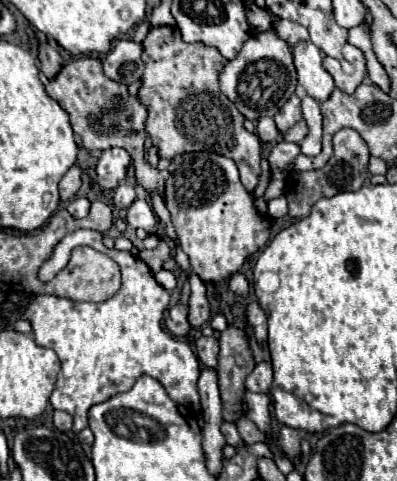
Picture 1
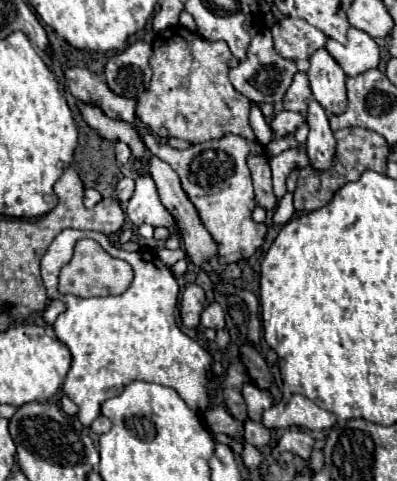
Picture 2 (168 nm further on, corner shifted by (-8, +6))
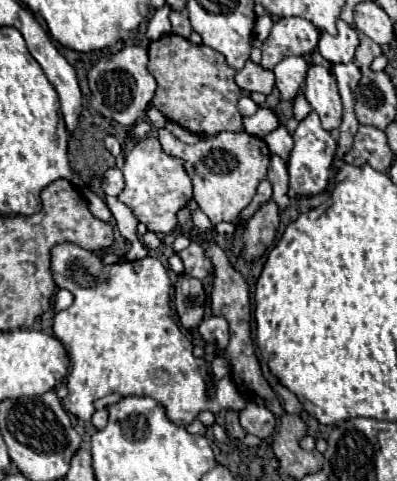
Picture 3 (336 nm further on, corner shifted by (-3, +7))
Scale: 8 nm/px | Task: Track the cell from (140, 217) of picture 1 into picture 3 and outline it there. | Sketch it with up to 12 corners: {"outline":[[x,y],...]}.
{"outline":[[145,137],[125,157],[125,203],[171,233],[191,201],[183,161]]}

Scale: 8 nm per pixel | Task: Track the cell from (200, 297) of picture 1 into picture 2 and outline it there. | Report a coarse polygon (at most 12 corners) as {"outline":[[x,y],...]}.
{"outline":[[220,304],[202,312],[202,326],[224,330],[226,312]]}

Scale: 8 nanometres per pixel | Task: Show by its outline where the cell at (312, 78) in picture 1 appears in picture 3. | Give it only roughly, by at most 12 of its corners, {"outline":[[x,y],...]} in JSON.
{"outline":[[323,65],[307,69],[303,95],[323,129],[341,125],[337,81]]}

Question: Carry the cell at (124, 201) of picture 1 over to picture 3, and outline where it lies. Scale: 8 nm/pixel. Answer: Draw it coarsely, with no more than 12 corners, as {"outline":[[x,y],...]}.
{"outline":[[107,169],[101,187],[105,195],[117,195],[125,187],[123,173]]}

